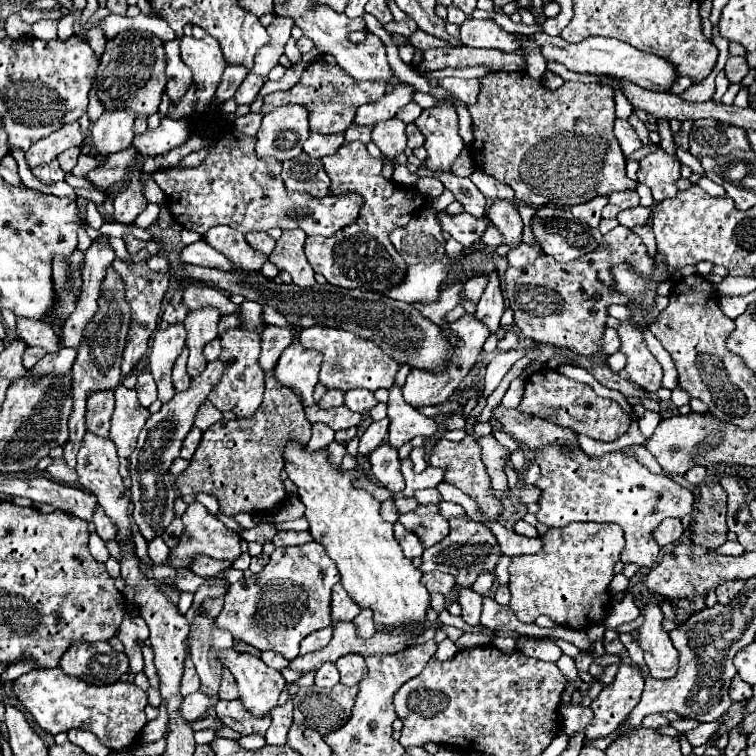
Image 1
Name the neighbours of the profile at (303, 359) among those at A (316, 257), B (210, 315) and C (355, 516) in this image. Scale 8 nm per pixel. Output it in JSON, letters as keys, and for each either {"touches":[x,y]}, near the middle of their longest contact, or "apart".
{"A":"apart","B":"apart","C":"apart"}

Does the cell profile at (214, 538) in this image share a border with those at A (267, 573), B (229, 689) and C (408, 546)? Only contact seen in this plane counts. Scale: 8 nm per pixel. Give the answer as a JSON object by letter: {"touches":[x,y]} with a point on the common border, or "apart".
{"A":"apart","B":"apart","C":"apart"}

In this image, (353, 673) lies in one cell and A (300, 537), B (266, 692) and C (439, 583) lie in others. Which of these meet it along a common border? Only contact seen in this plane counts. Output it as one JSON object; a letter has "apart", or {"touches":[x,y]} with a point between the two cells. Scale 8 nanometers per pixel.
{"A":"apart","B":"apart","C":"apart"}

